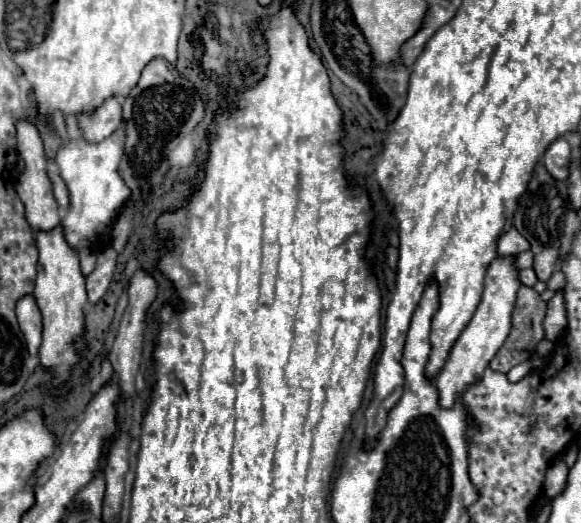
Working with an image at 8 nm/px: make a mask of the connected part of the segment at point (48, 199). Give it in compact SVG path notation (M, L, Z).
M23 119L17 123L17 151L25 161L25 171L21 173L21 177L17 181L17 195L21 197L21 201L25 205L25 219L31 225L33 233L51 231L61 223L61 217L59 217L59 207L57 207L53 191L51 191L51 181L45 175L47 157L45 157L45 151L43 151L43 141L39 137L37 127L23 121Z

